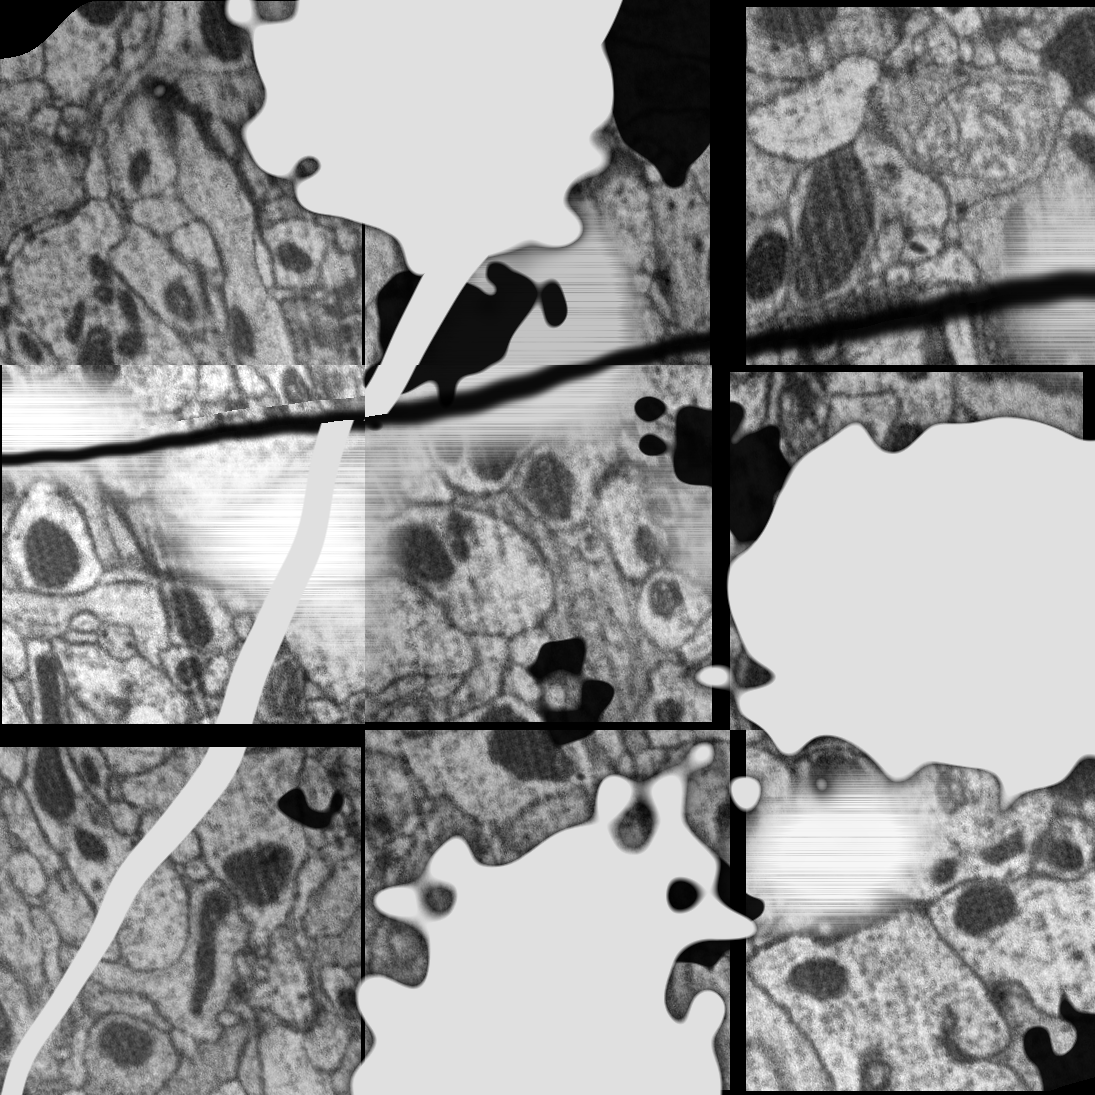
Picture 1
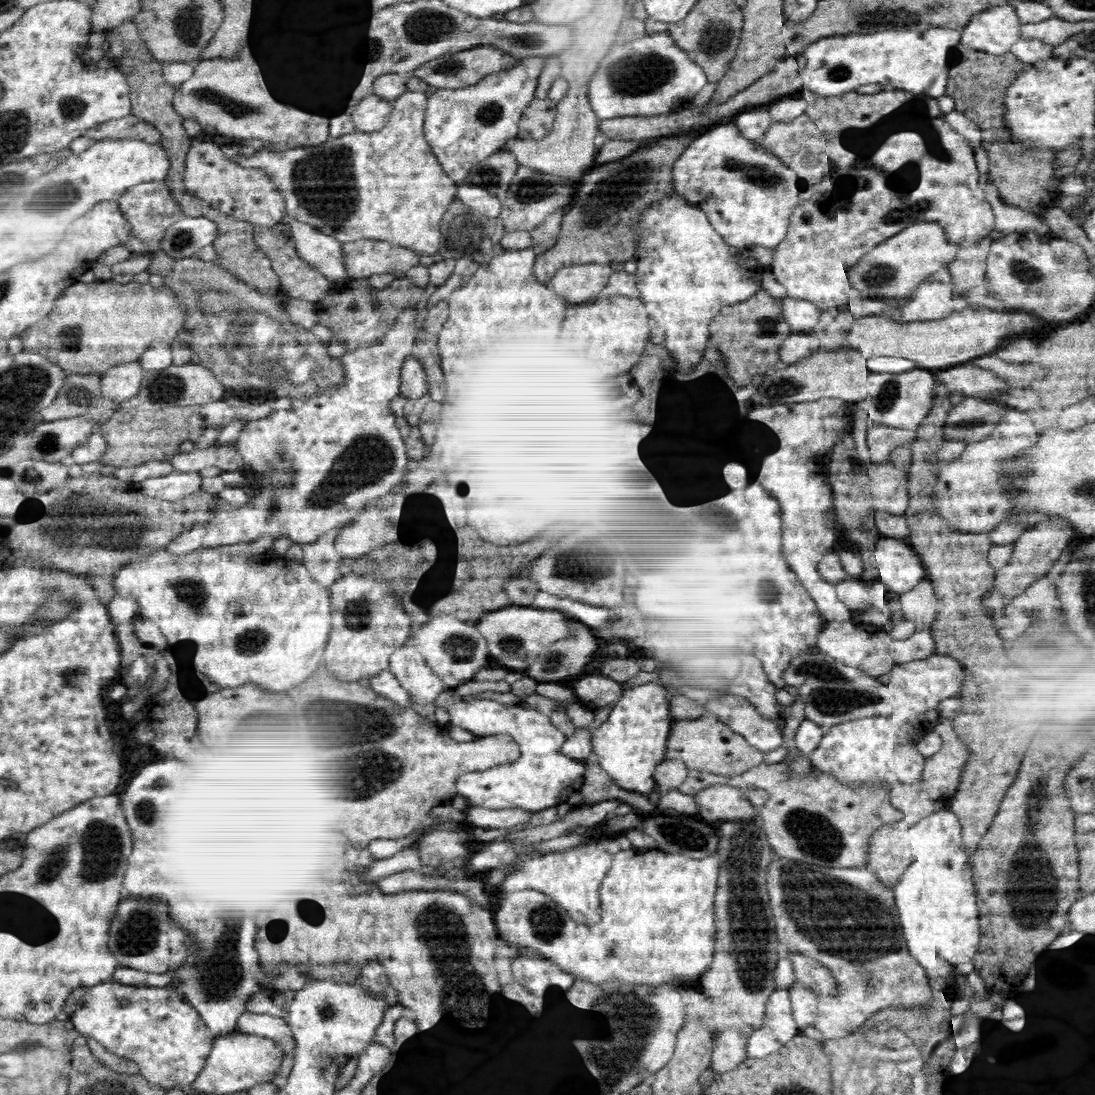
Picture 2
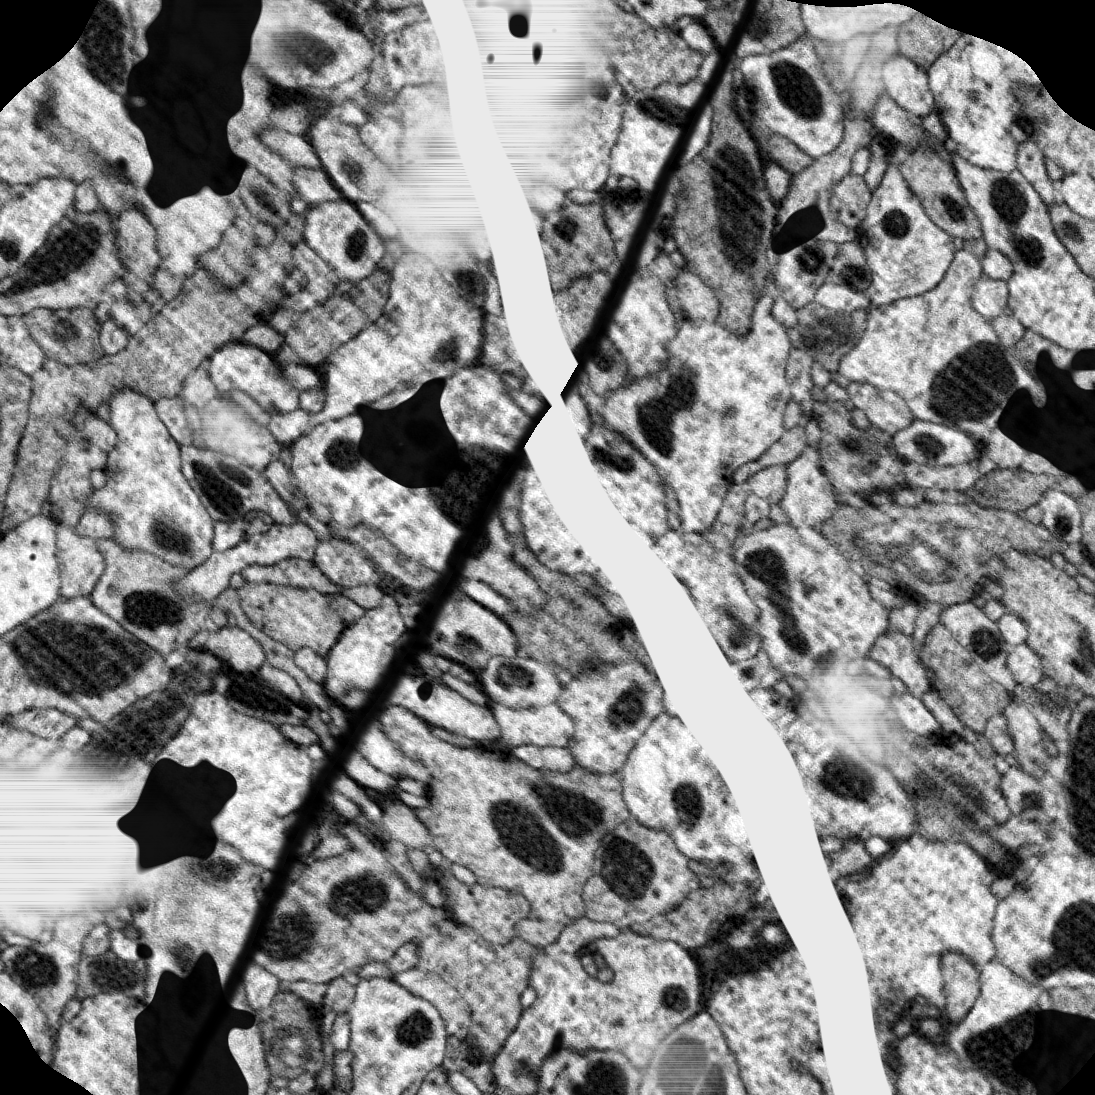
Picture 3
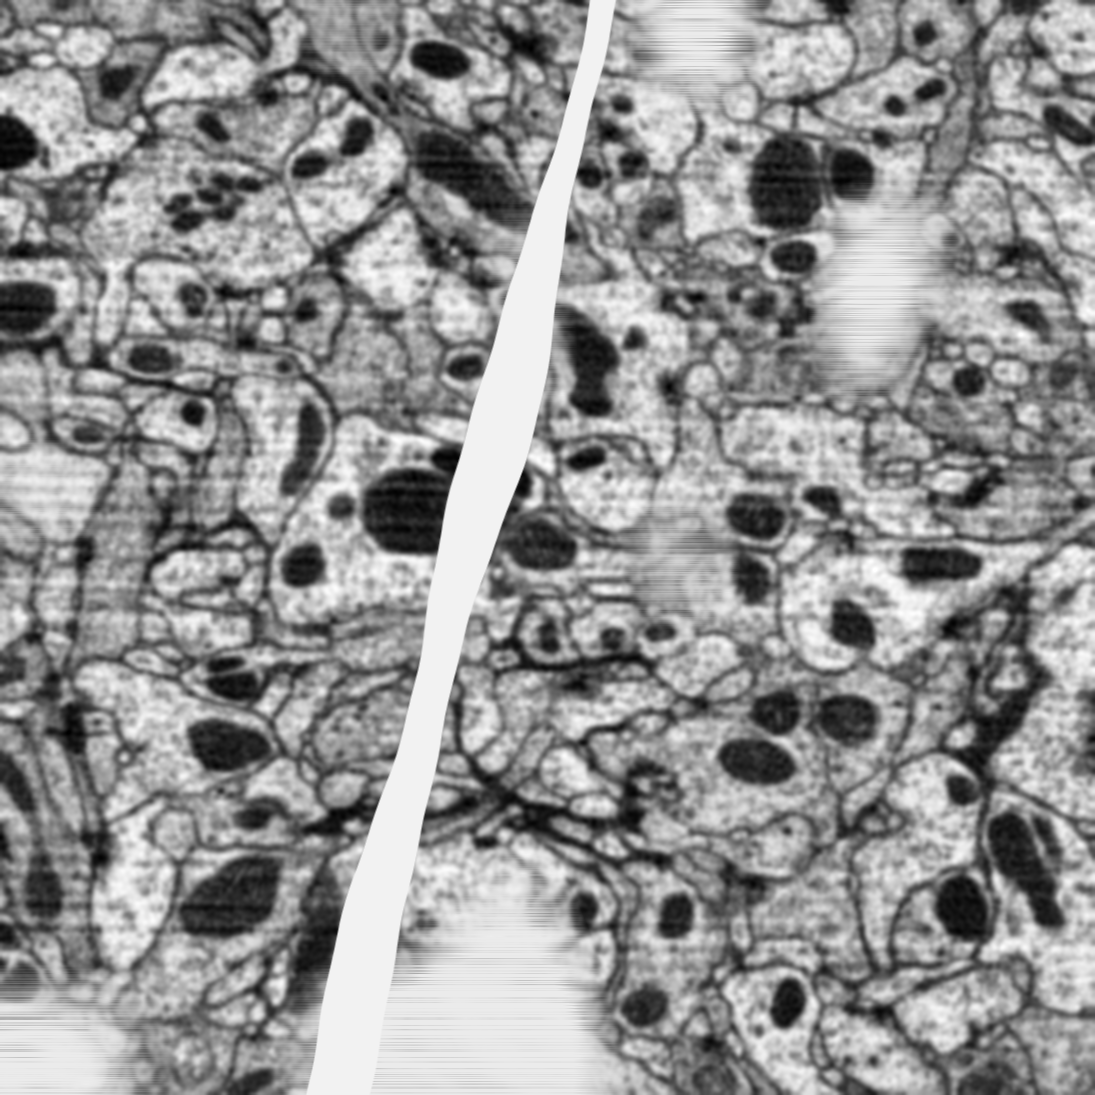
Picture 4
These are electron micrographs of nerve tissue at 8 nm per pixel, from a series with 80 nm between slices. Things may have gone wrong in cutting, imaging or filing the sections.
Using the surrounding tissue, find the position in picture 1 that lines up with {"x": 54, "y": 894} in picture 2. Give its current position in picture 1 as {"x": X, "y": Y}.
{"x": 1041, "y": 944}

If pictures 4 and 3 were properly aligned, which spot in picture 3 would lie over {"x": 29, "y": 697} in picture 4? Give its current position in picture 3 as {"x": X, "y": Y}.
{"x": 57, "y": 367}

